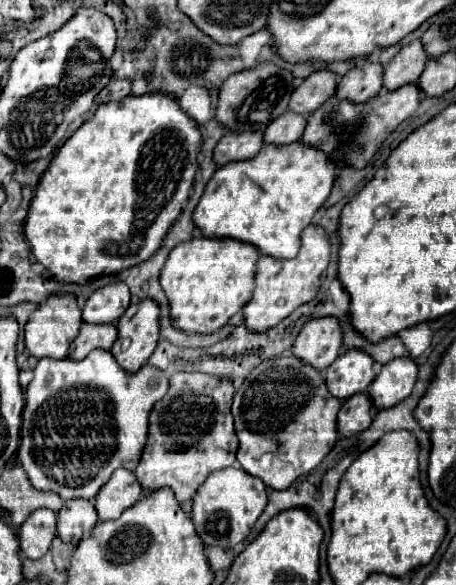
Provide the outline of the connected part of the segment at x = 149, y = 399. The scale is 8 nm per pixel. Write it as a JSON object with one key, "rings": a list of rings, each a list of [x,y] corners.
{"rings":[[[109,350],[89,352],[83,360],[39,360],[33,380],[27,386],[21,444],[17,458],[27,472],[31,484],[39,490],[53,490],[63,500],[95,498],[99,488],[107,484],[113,470],[135,470],[141,450],[145,448],[149,412],[167,394],[169,378],[163,370],[145,364],[139,372],[125,372]]]}

